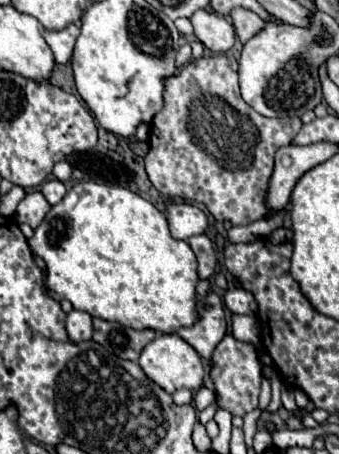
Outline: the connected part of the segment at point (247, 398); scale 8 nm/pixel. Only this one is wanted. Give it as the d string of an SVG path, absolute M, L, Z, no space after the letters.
M227 333L215 347L209 367L211 367L209 375L217 391L219 409L227 409L231 415L239 415L239 417L257 409L257 397L259 397L259 387L261 387L261 361L251 343L239 341L231 333Z

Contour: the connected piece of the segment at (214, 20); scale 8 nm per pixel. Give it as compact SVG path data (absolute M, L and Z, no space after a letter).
M197 11L191 17L195 37L213 53L225 53L235 43L235 29L233 25L219 13L213 11Z

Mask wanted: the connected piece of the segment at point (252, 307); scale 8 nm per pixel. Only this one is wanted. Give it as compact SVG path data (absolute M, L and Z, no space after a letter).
M243 287L229 289L225 293L225 305L231 313L237 313L237 315L257 315L255 297L253 297L251 291L247 291Z

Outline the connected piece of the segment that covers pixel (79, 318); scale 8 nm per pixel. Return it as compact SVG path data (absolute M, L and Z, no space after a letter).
M71 311L67 315L67 335L71 341L85 341L91 339L91 315L85 311Z

